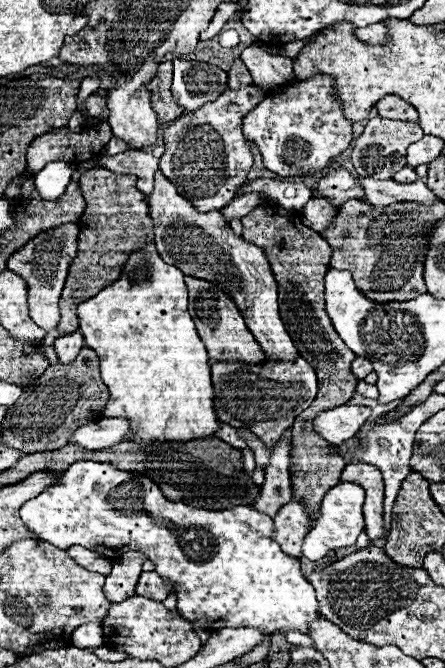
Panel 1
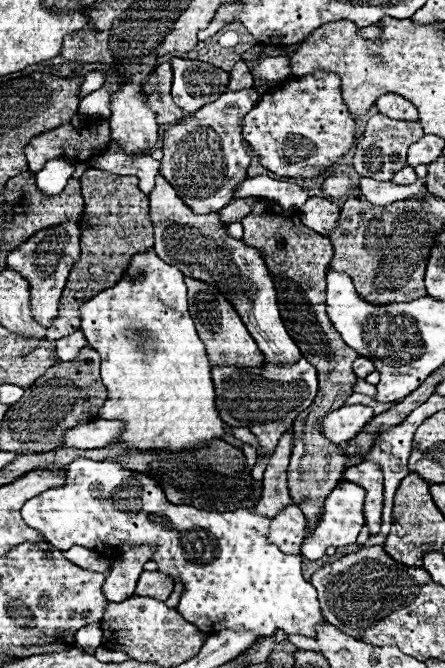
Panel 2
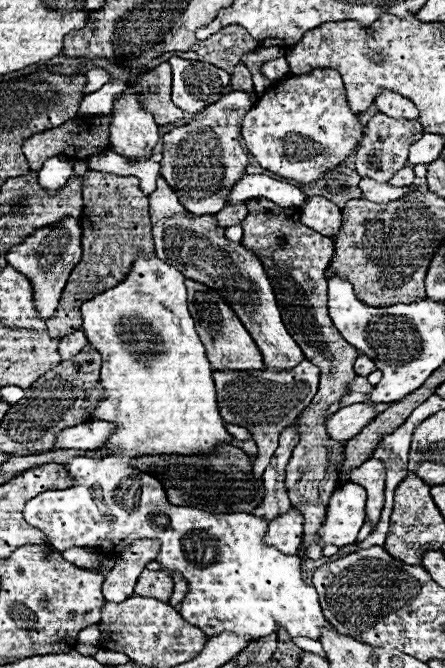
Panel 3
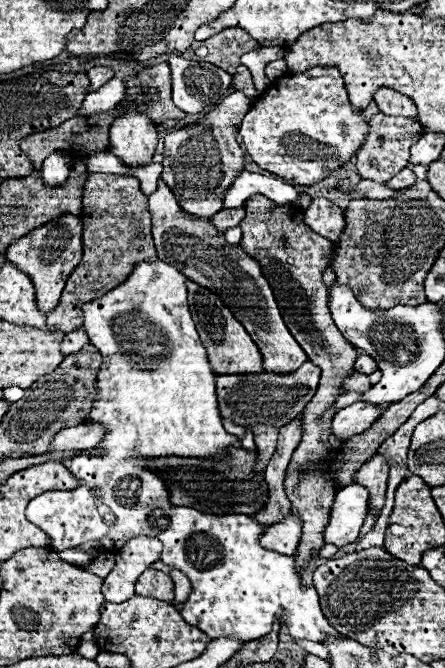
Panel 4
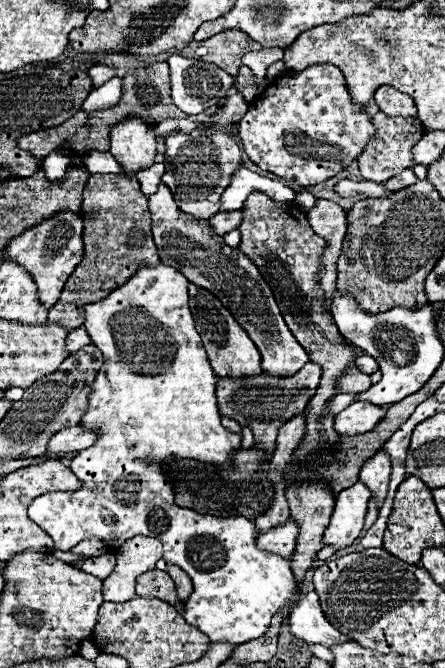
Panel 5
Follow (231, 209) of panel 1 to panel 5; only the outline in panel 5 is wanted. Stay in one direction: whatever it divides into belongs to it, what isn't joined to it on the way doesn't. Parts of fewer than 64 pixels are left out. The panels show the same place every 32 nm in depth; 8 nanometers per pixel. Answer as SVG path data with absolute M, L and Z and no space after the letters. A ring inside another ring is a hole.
M238 210L238 212L220 212L220 214L212 216L212 218L208 220L208 224L210 224L210 228L212 228L218 236L224 236L224 234L236 230L236 228L240 226L240 220L242 220L242 212L240 212L240 210Z

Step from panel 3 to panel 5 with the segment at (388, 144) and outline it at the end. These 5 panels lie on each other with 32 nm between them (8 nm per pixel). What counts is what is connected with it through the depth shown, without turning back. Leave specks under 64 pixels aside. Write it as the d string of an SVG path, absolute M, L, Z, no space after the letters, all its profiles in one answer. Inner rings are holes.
M384 112L372 116L372 122L376 126L376 136L358 156L358 168L364 180L386 182L388 178L400 174L400 170L412 168L412 146L424 136L424 126L416 116L386 116Z

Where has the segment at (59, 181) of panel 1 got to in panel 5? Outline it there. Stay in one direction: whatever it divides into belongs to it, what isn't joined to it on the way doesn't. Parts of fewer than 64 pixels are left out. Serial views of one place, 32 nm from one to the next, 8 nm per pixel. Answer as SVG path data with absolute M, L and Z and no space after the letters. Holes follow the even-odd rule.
M56 148L52 154L48 154L48 158L44 158L42 164L42 170L46 172L48 180L60 180L68 168L70 168L70 156L68 150L64 148Z

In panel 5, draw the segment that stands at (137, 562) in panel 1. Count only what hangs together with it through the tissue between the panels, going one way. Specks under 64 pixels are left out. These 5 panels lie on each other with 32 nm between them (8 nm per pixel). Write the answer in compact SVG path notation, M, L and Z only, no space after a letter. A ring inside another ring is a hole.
M146 536L126 540L118 554L114 572L104 580L102 594L106 602L126 602L136 596L134 580L138 574L148 572L162 558L162 542Z

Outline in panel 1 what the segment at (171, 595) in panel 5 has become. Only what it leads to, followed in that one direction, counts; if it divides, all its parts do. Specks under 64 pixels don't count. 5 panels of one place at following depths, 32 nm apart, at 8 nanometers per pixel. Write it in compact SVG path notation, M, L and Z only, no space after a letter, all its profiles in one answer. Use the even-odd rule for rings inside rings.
M142 572L136 586L138 596L146 596L158 602L164 602L170 592L172 592L172 584L166 582L158 572Z

